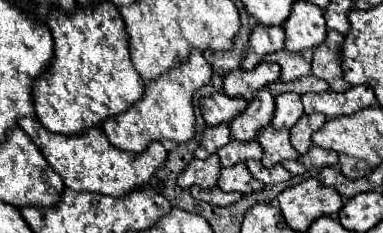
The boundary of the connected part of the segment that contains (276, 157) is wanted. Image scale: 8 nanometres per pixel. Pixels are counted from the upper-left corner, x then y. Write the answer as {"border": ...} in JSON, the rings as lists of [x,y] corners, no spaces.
{"border":[[[264,127],[262,131],[258,131],[258,143],[264,149],[262,163],[266,167],[282,163],[286,159],[300,159],[300,153],[294,151],[294,147],[290,147],[290,137],[286,129],[276,131],[274,127]]]}

